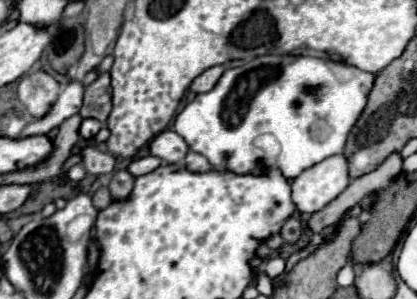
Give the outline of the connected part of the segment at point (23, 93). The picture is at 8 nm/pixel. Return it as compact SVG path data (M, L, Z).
M44 70L28 72L18 82L18 100L34 118L44 116L50 110L50 104L54 104L56 96L58 80Z

